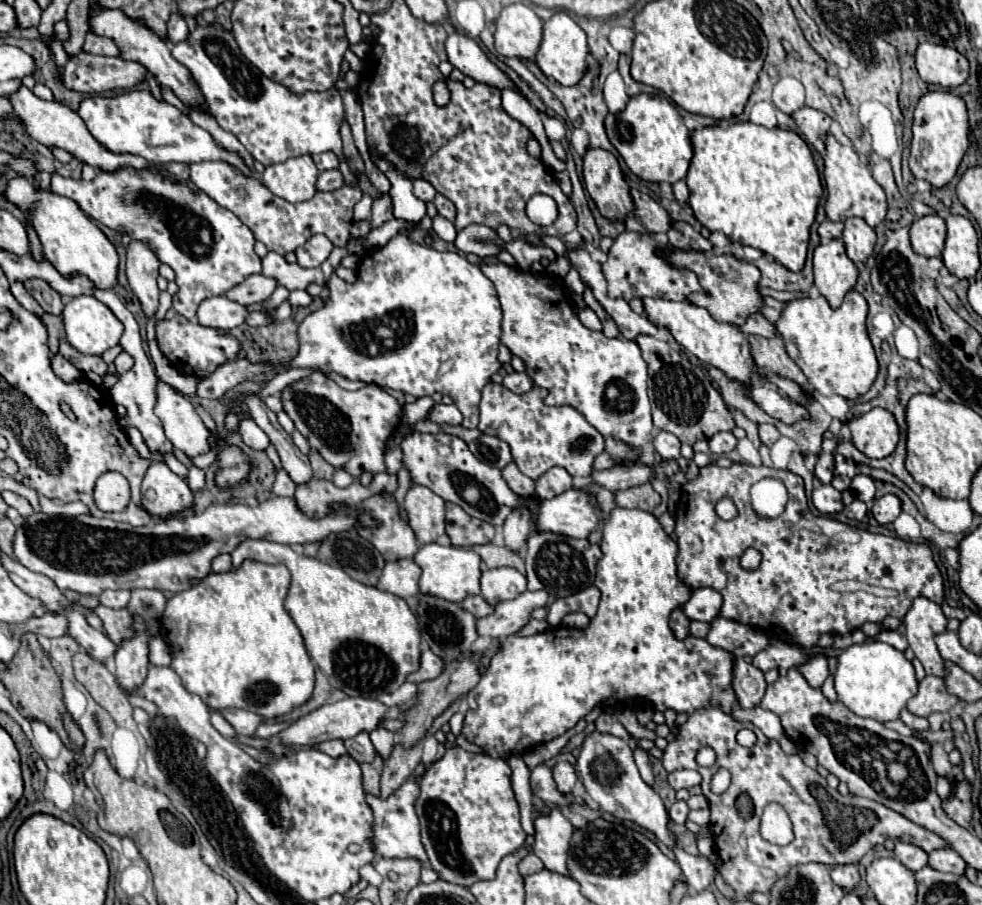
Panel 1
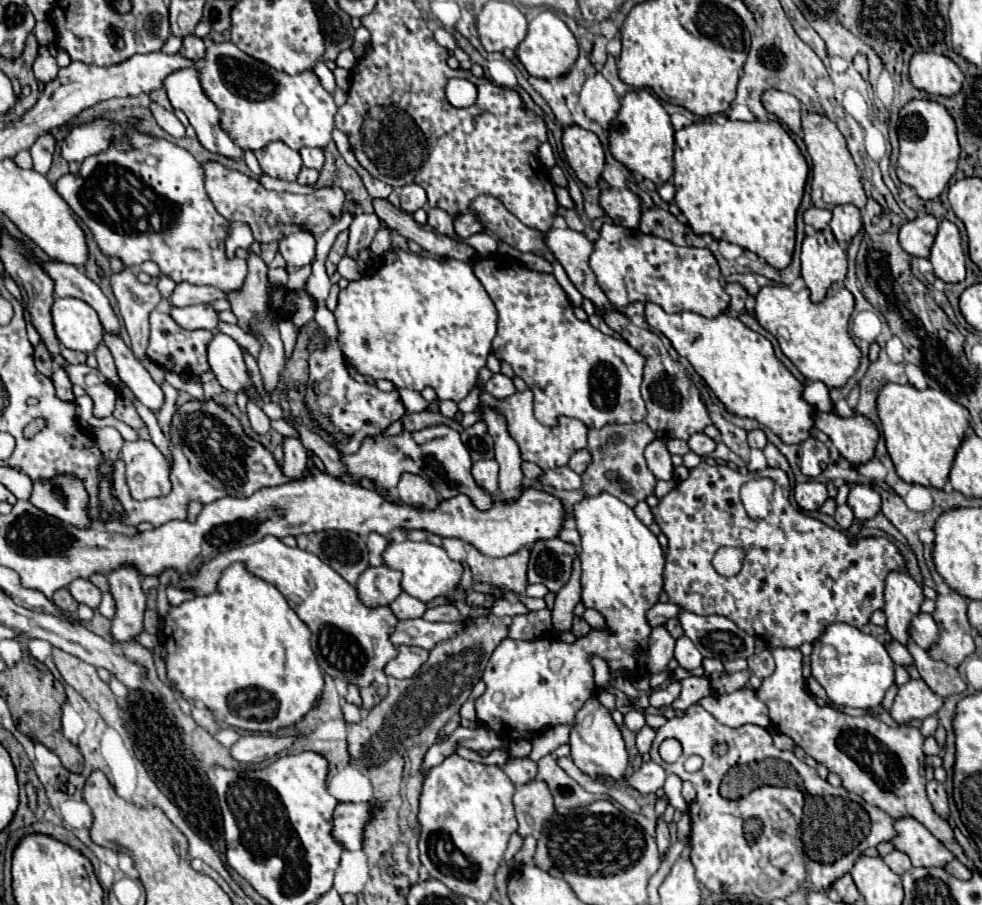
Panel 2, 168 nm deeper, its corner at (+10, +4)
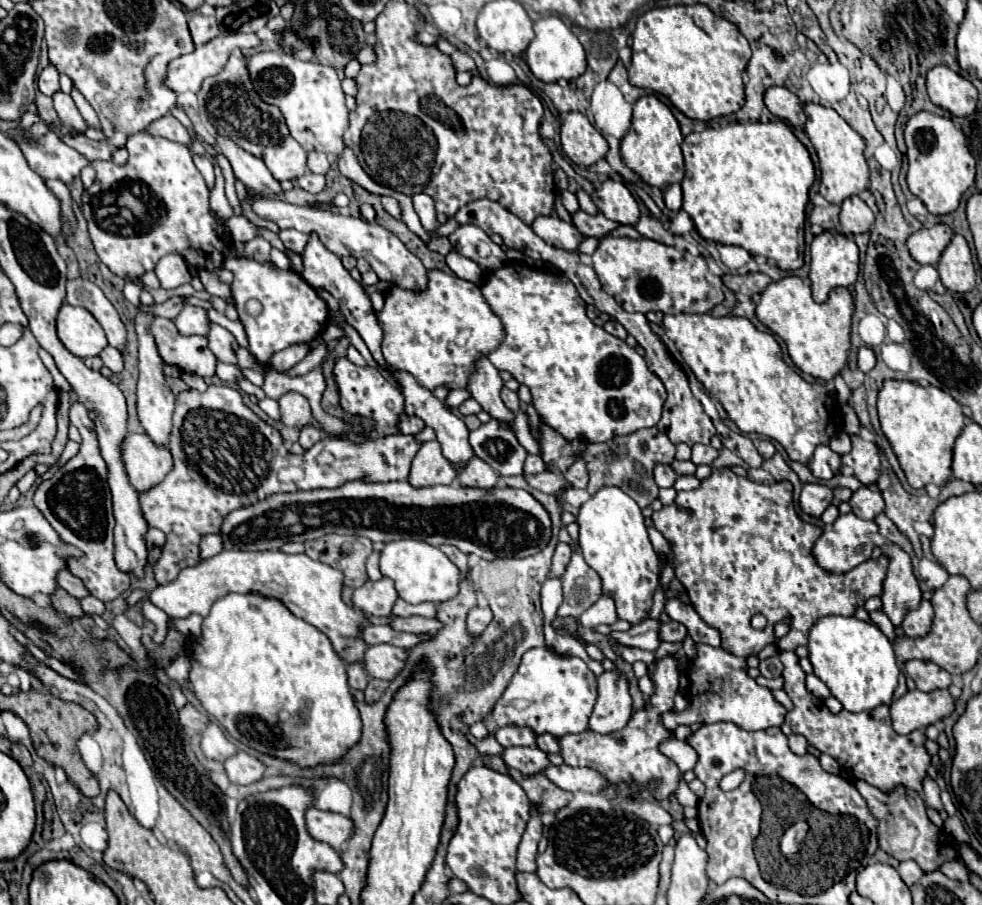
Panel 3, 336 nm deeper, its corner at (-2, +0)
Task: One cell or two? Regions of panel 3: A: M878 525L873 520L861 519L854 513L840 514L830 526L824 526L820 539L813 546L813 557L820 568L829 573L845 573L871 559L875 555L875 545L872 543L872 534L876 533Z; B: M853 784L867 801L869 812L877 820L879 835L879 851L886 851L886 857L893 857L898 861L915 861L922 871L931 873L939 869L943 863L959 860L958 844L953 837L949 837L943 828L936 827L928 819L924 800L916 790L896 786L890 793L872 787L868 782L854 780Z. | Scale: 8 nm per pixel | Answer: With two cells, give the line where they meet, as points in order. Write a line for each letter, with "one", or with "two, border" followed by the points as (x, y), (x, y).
A: one
B: one

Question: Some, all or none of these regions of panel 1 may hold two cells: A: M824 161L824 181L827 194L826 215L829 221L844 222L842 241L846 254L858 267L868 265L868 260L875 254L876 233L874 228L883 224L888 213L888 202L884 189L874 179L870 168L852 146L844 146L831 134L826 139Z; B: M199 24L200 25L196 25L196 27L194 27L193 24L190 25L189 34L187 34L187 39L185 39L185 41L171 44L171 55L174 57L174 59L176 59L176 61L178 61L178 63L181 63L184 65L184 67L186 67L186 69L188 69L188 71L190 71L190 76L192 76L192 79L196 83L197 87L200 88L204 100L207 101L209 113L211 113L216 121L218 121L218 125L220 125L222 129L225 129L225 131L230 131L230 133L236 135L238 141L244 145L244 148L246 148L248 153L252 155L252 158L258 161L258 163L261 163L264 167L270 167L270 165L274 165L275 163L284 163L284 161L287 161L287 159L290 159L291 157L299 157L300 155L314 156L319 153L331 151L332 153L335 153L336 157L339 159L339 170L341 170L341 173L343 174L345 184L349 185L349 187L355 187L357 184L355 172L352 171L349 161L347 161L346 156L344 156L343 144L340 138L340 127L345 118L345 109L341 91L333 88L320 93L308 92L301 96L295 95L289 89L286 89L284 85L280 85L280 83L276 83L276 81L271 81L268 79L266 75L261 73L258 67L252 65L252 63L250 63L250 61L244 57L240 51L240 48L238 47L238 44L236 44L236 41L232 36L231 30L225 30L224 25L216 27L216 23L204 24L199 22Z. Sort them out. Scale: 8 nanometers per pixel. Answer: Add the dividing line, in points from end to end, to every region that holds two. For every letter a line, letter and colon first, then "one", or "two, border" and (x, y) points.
A: two, border (845, 222), (850, 216), (860, 216), (873, 228)
B: one

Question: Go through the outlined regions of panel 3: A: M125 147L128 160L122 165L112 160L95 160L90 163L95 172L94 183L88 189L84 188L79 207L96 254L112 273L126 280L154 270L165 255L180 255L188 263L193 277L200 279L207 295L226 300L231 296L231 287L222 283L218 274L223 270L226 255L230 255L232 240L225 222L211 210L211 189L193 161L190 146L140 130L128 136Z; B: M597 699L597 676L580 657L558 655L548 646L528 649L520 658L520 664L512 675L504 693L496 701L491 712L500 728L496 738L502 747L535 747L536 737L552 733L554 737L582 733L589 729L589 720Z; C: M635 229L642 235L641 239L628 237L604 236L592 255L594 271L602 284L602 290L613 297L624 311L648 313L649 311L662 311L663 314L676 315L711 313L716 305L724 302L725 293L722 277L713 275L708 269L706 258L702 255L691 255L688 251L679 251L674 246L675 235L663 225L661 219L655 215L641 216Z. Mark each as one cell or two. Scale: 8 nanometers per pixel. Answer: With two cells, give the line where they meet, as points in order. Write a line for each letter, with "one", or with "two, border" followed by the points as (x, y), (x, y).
A: one
B: two, border (500, 727), (507, 724), (523, 725), (531, 728), (537, 734)
C: two, border (642, 237), (645, 236), (672, 246)

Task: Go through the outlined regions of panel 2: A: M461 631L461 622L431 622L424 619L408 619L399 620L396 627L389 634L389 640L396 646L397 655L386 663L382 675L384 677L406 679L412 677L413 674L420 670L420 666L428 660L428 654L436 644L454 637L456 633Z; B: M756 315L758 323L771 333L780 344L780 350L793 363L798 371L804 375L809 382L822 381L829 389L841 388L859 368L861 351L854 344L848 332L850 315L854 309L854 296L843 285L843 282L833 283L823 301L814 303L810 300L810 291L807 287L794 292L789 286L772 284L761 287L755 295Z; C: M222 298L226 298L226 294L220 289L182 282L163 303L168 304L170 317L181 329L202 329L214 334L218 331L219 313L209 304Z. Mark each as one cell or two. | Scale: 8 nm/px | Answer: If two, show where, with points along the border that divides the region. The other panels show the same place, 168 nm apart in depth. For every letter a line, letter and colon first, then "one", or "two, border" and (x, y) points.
A: two, border (396, 646), (398, 644), (415, 645), (424, 648), (428, 652)
B: one
C: two, border (208, 304), (199, 302), (197, 304), (168, 309)

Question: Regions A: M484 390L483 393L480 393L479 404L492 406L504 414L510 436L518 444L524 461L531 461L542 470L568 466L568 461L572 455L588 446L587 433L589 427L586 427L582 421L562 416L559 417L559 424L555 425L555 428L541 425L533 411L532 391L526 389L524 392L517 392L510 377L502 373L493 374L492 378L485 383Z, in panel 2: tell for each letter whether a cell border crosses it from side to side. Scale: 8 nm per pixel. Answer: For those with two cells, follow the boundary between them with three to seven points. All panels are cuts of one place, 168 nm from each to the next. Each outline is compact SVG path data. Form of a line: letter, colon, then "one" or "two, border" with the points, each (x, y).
A: two, border (484, 392), (487, 392), (494, 399), (503, 399), (517, 392)

